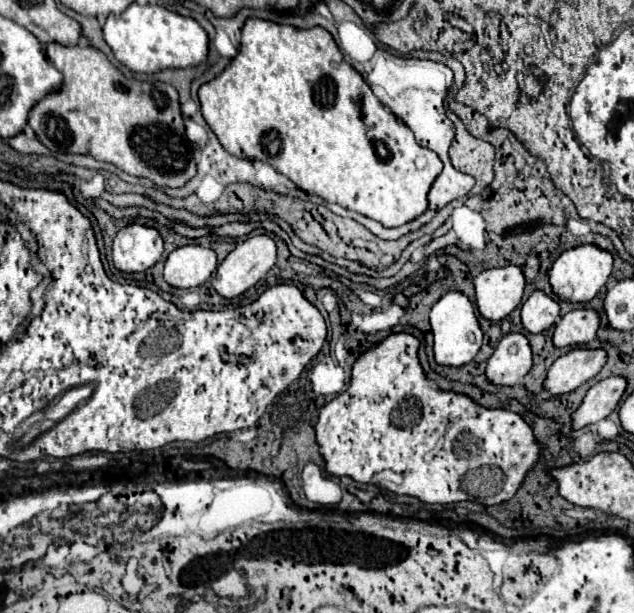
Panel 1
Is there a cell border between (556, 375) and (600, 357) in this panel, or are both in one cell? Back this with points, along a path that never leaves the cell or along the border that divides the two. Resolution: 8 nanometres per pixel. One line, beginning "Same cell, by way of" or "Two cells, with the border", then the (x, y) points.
Same cell, by way of (578, 368)

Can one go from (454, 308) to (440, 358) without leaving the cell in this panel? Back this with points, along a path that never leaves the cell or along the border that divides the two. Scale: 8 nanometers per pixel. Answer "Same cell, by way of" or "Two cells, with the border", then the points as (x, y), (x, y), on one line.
Same cell, by way of (450, 333)

